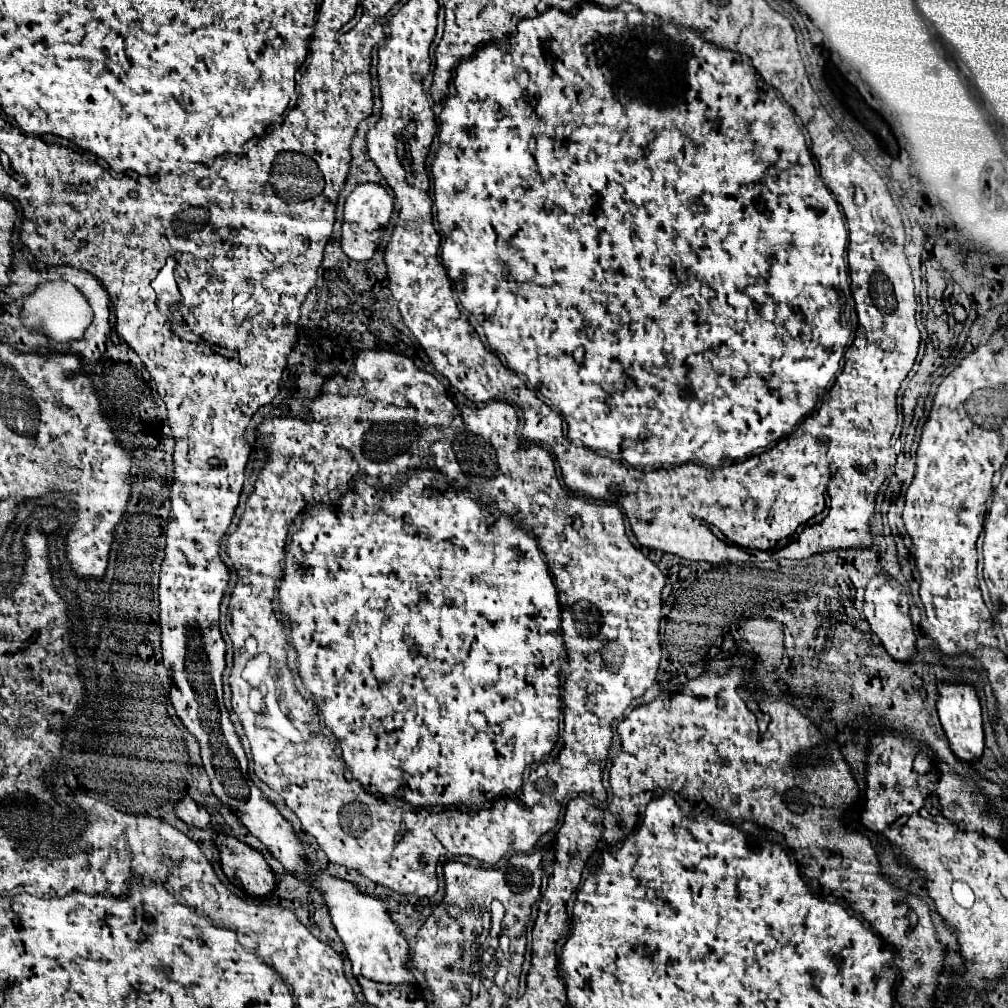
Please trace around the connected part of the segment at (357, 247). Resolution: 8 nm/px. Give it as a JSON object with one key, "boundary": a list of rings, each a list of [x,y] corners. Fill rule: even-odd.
{"boundary":[[[365,182],[359,184],[349,198],[345,200],[345,220],[343,220],[343,234],[341,234],[341,248],[343,252],[357,262],[367,262],[373,252],[377,250],[383,230],[391,220],[393,214],[393,196],[389,194],[389,190],[381,184],[373,184],[373,182]]]}

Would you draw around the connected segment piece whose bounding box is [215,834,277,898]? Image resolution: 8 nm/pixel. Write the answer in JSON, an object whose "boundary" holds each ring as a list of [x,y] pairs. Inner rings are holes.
{"boundary":[[[223,834],[215,838],[215,844],[221,852],[223,872],[231,880],[231,884],[245,888],[247,894],[257,898],[275,892],[277,888],[275,874],[269,868],[269,864],[265,864],[261,852],[253,850],[251,846],[247,846],[237,838],[223,836]]]}

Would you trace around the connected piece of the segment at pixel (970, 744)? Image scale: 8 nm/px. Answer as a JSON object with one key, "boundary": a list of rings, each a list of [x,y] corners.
{"boundary":[[[941,684],[941,698],[937,702],[937,710],[939,710],[939,720],[941,720],[941,726],[947,734],[947,740],[949,740],[953,754],[963,762],[979,760],[983,754],[985,742],[983,742],[983,724],[981,724],[981,714],[977,710],[975,690],[971,686]]]}

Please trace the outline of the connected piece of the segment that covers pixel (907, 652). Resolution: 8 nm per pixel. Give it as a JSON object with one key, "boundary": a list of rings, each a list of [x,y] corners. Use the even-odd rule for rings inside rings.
{"boundary":[[[883,572],[877,574],[867,584],[863,612],[865,612],[865,618],[871,626],[871,630],[879,636],[883,648],[891,654],[891,658],[895,662],[909,664],[913,660],[913,656],[917,654],[917,646],[915,646],[917,638],[915,638],[913,624],[911,624],[911,616],[909,616],[909,598],[907,598],[903,586],[899,582],[895,582],[891,576],[885,576]]]}

